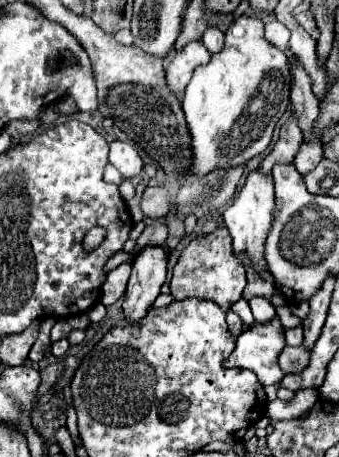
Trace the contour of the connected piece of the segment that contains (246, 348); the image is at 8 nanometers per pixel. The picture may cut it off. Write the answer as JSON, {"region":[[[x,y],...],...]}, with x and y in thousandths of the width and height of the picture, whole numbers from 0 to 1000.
{"region":[[[811,691],[794,705],[752,705],[746,713],[735,713],[729,722],[711,726],[711,735],[699,740],[693,770],[658,792],[658,801],[664,805],[729,805],[729,810],[746,810],[776,845],[823,845],[829,832],[841,827],[841,814],[829,810],[817,788],[823,788],[823,775],[835,770],[841,757],[847,757],[841,718],[829,709],[823,691]]]}

